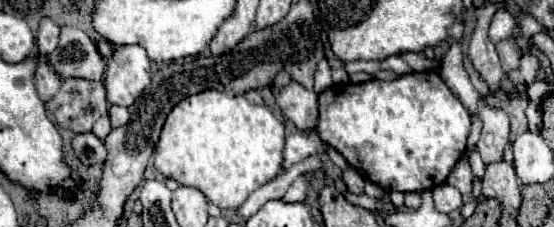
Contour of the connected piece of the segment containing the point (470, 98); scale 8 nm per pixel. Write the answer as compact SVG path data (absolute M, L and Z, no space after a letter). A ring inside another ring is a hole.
M454 23L450 27L452 41L450 41L450 49L448 49L446 57L444 57L444 65L440 69L440 77L446 81L446 85L450 87L450 91L462 101L462 105L470 113L474 113L478 109L480 95L474 89L474 85L470 83L468 73L464 71L464 65L462 65L462 51L460 51L462 31L464 31L464 25L462 23Z

